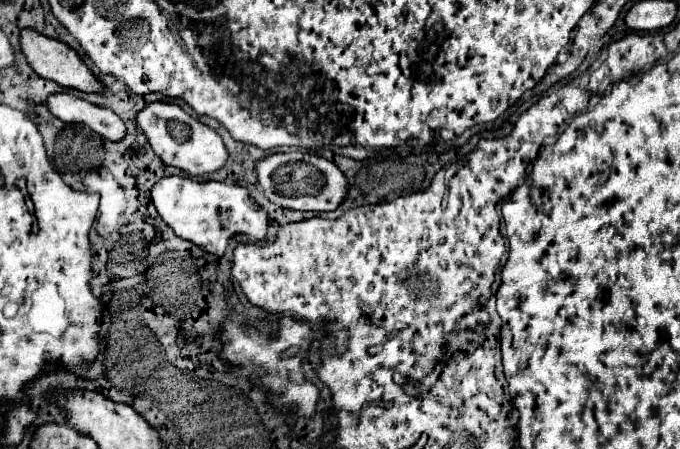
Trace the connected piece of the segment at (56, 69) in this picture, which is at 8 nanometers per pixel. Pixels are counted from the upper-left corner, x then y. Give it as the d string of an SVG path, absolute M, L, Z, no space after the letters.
M24 29L20 33L20 41L22 41L22 51L24 51L28 63L40 77L56 81L62 87L70 87L70 89L84 91L84 93L104 93L104 85L100 85L100 81L96 81L94 73L86 67L86 63L80 59L80 55L72 47L68 47L64 41L48 39L46 35L32 31L32 29Z

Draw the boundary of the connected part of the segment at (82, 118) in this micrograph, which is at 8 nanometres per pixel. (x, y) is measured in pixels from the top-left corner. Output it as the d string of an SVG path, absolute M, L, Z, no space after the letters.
M68 93L50 95L48 109L54 117L66 123L84 123L92 131L110 141L122 141L126 137L126 123L114 111L88 103L76 95Z

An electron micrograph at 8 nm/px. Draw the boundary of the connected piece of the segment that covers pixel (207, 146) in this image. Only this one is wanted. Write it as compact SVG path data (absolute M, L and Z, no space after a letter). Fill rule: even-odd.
M150 103L144 111L138 113L138 127L146 133L150 147L162 159L164 165L178 167L190 175L206 175L220 171L228 161L228 149L222 137L174 103ZM170 121L180 123L180 133L170 133ZM186 125L188 125L188 133L184 133Z

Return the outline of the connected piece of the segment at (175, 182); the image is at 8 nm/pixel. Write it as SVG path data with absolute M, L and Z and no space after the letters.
M180 175L164 177L152 189L152 203L178 237L192 241L194 245L216 257L222 257L230 239L240 233L250 235L258 241L264 241L268 235L268 213L250 197L250 191L246 187L236 183L194 181Z

